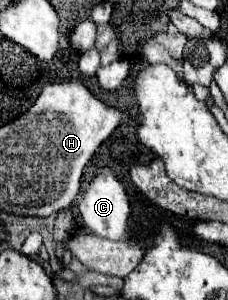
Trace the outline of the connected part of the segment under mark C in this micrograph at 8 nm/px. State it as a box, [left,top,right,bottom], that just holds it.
[78,167,130,241]

